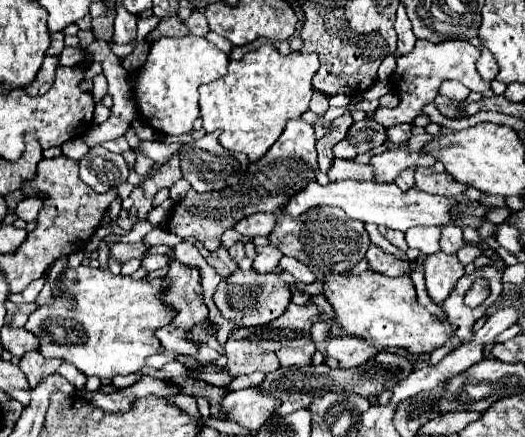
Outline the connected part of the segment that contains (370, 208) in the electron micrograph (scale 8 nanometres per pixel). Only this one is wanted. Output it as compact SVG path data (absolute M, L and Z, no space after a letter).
M313 180L303 190L293 194L279 212L287 214L291 218L297 218L303 212L307 212L311 208L319 208L319 206L337 206L337 208L343 208L347 216L361 220L363 224L375 224L375 226L385 226L391 230L407 232L413 226L443 226L443 224L447 224L447 220L451 218L455 200L443 198L443 196L433 196L419 188L411 188L411 192L401 192L397 188L397 184L341 180L341 182L329 182L329 184L321 186L317 180Z

